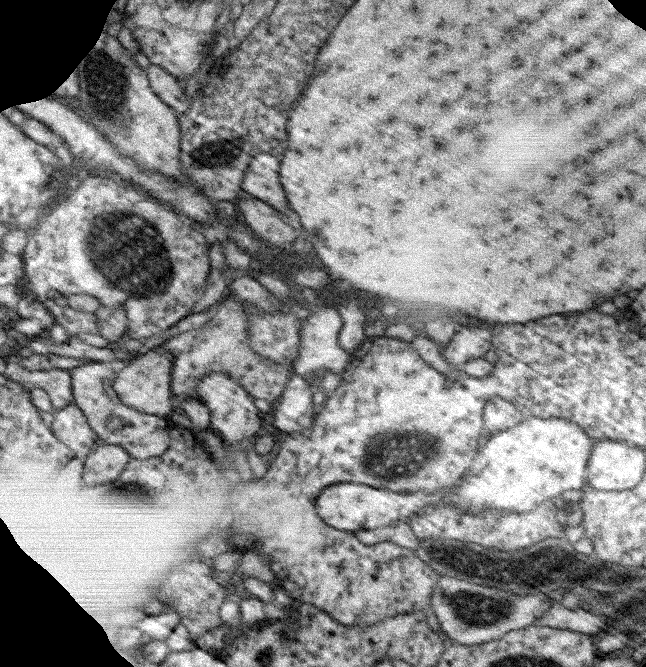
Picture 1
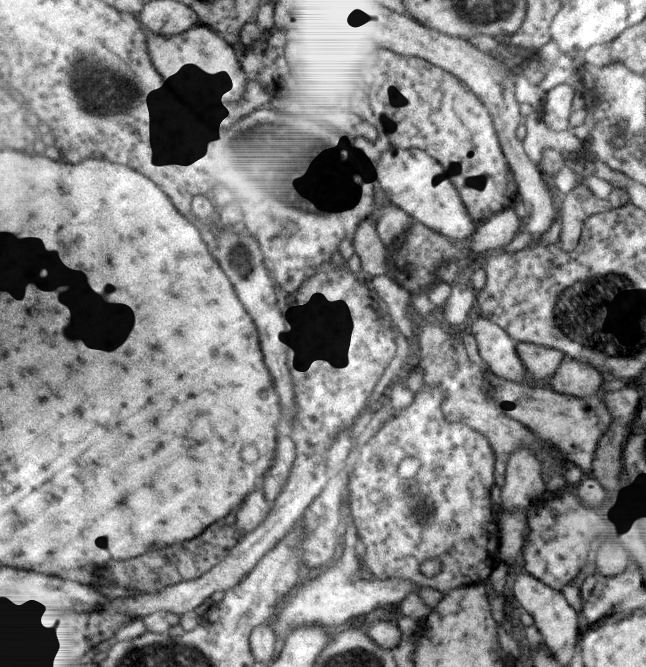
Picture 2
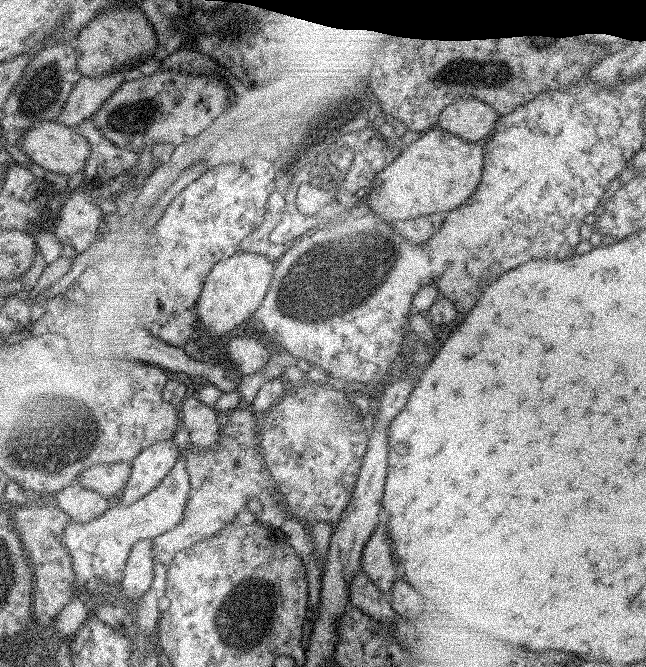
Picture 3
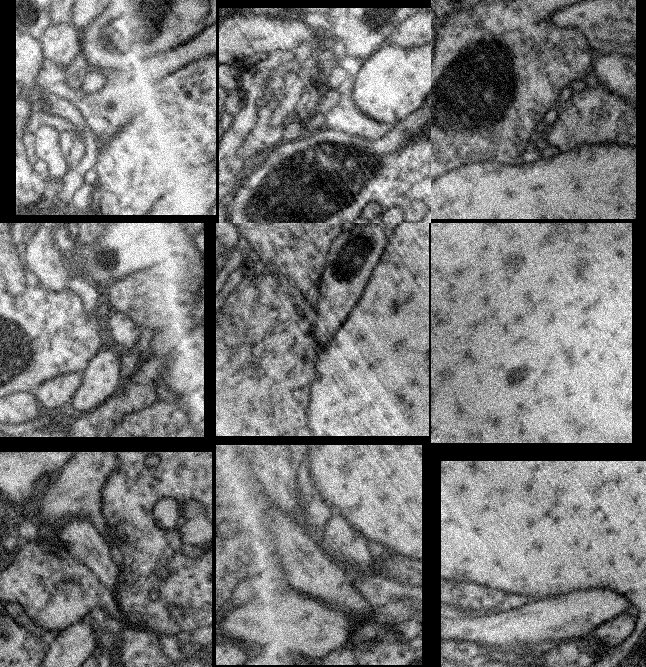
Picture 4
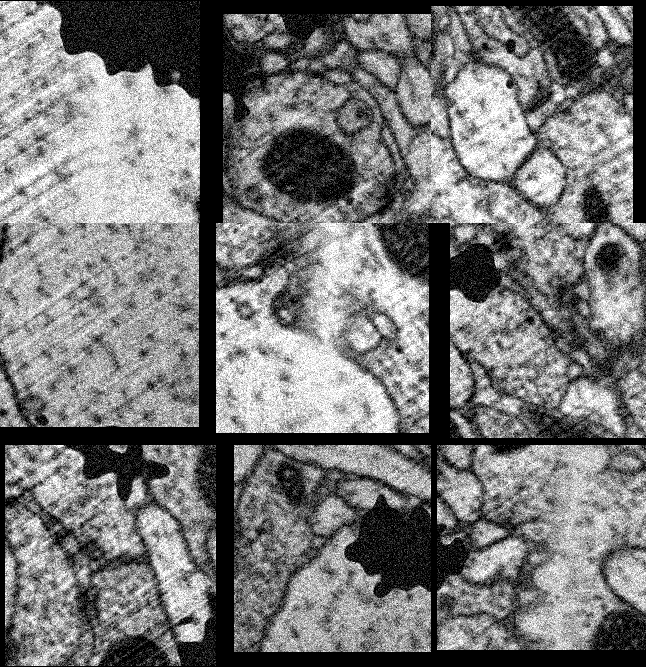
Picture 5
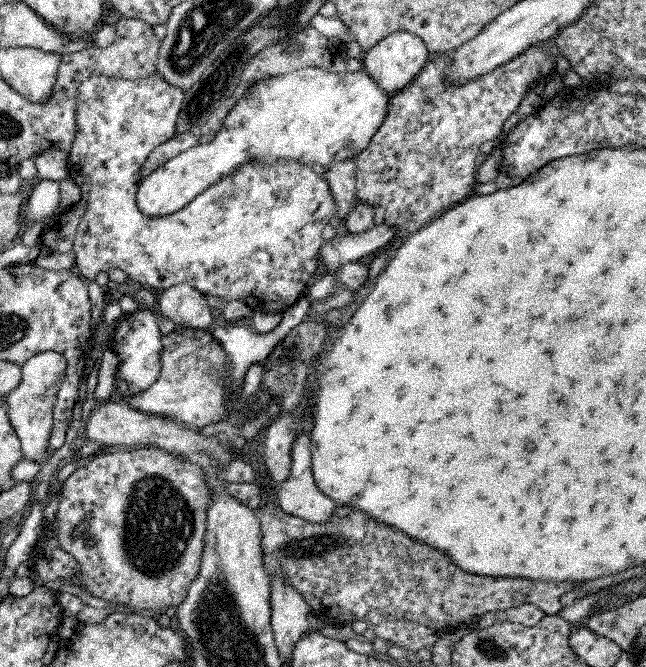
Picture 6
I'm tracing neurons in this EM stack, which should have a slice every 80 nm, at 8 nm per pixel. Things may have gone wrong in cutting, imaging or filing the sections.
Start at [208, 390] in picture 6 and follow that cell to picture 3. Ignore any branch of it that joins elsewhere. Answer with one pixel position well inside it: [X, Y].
[222, 482]

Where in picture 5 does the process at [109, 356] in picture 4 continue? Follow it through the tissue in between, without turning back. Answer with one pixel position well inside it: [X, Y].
[463, 495]

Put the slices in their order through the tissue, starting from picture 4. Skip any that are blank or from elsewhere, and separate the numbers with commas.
4, 2, 3, 5, 1, 6

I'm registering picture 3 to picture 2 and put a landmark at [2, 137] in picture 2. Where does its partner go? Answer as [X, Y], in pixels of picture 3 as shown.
[638, 226]

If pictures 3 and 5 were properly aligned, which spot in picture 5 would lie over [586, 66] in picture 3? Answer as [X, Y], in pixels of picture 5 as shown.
[175, 514]

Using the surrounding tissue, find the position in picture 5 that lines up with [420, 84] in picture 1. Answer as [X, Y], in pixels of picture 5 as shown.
[108, 252]

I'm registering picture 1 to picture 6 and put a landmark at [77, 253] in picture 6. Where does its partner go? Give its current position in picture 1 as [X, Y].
[241, 514]

